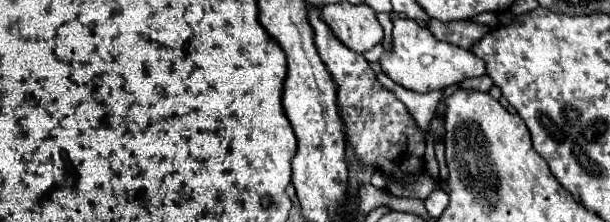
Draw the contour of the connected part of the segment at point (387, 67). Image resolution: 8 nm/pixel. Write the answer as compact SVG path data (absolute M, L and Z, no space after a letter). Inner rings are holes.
M393 19L393 49L385 51L379 59L381 69L385 75L389 75L395 83L403 85L405 89L417 91L417 93L429 93L437 89L445 89L453 83L461 83L467 77L479 77L485 73L485 61L475 57L471 51L449 45L445 41L439 41L431 35L427 27L419 27L411 19Z

